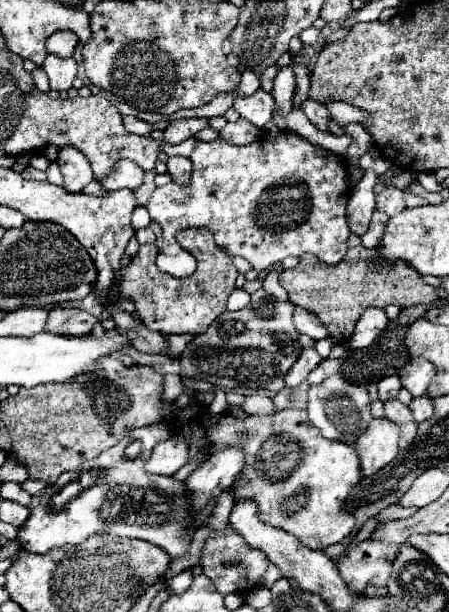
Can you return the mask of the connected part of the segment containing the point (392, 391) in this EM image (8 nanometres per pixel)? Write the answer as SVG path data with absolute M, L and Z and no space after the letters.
M385 376L377 382L377 386L379 386L379 398L389 400L389 398L397 398L401 382L399 382L399 376Z

